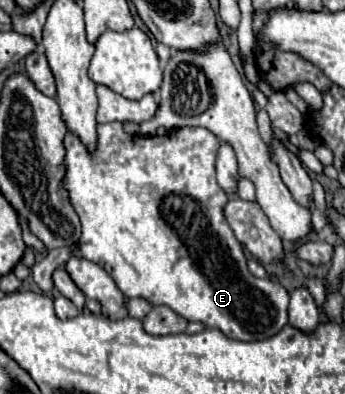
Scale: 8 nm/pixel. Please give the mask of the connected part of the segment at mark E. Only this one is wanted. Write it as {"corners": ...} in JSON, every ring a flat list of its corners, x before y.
{"corners":[[119,122,97,126,97,148,89,152,85,144,67,130,65,146,65,176,63,188,69,194,71,206,81,220,81,238,77,250,49,250,47,256,31,268,35,284,49,292,53,288,52,274,71,256,87,258,109,272,117,288,127,296,141,296,153,306,165,304,185,320,203,322,207,328,219,328,235,340,263,340,277,334,287,324,289,292,269,278,255,278,247,268,243,246,237,242,225,218,225,202,229,196,215,180,215,158,219,140,205,128,179,128,165,136,127,134]]}

